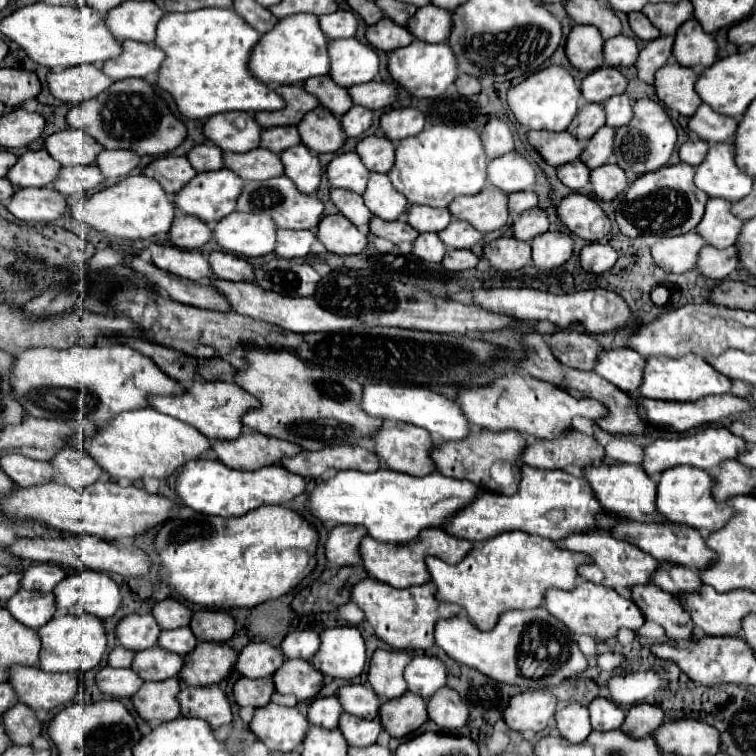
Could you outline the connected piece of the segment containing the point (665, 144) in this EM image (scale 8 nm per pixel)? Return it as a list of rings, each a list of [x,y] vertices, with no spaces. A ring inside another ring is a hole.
[[[643,98],[643,100],[637,100],[633,106],[631,124],[617,130],[617,148],[611,156],[611,162],[621,166],[625,172],[631,172],[637,176],[655,172],[669,162],[675,150],[675,144],[677,144],[677,130],[671,118],[667,116],[667,112],[663,110],[663,106],[655,100]]]

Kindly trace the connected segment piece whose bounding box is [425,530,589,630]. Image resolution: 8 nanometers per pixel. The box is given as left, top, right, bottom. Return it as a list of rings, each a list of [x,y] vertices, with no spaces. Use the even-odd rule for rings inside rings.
[[[503,532],[475,544],[459,564],[447,564],[427,556],[427,570],[437,588],[437,600],[459,604],[479,630],[489,630],[501,612],[509,608],[537,608],[547,588],[571,590],[577,578],[577,566],[589,562],[581,552],[561,550],[551,540],[525,532]]]

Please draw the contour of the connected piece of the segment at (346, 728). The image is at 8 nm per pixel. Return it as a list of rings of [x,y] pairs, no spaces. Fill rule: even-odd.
[[[345,712],[341,714],[339,728],[351,746],[371,746],[377,742],[379,734],[383,732],[383,726],[379,720],[365,720]]]

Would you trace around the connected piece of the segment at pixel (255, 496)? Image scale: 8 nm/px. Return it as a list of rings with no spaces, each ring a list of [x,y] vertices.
[[[189,460],[181,466],[175,484],[179,500],[201,514],[213,514],[221,518],[243,516],[265,504],[287,504],[291,498],[305,490],[305,480],[279,464],[271,464],[257,470],[235,470],[227,468],[217,460]]]

